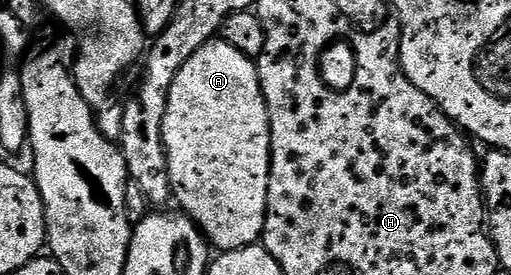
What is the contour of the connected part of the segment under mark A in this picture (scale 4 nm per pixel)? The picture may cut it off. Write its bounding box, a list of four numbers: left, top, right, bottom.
[162,38,272,252]

